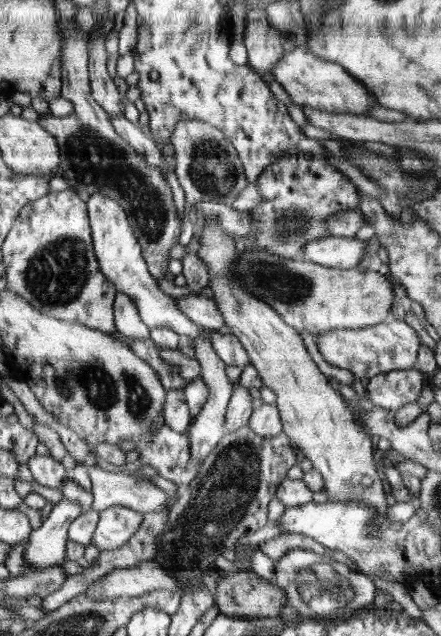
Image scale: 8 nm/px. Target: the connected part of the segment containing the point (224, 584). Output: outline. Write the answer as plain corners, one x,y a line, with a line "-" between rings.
251,569
220,577
214,595
214,603
221,614
240,618
277,617
284,603
288,604
284,591
274,581
259,577

